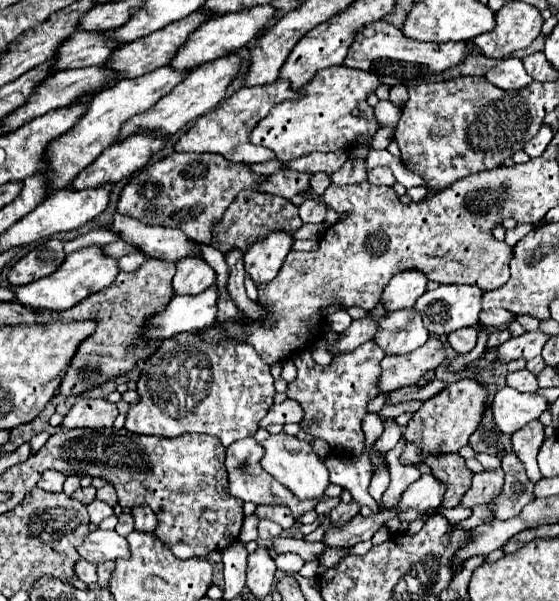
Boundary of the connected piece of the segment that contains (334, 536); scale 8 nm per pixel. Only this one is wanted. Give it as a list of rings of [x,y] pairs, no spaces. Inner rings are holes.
[[[381,510],[379,514],[371,514],[367,518],[357,514],[345,526],[329,526],[321,542],[327,548],[351,548],[363,540],[371,540],[375,530],[379,530],[389,518],[397,518],[395,510]]]

